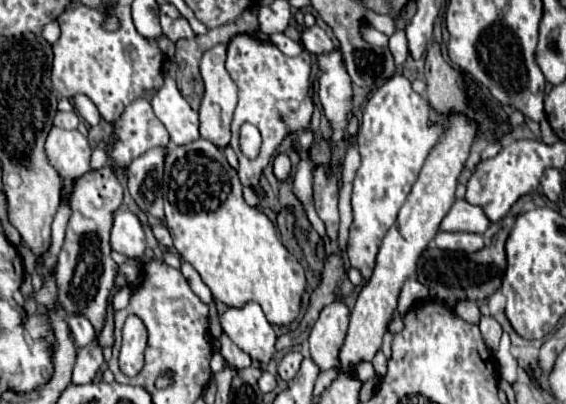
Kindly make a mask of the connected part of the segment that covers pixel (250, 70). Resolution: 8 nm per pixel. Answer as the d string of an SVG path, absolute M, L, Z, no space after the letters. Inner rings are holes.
M237 34L227 46L227 72L237 82L238 87L238 103L231 123L230 146L238 158L239 180L243 184L251 184L251 188L257 188L262 171L270 162L273 150L281 144L281 140L289 132L305 130L311 122L313 102L307 100L311 56L307 50L303 50L303 54L289 58L273 44L263 44L249 34ZM245 122L255 124L263 136L261 152L255 160L245 158L239 147L239 131Z

